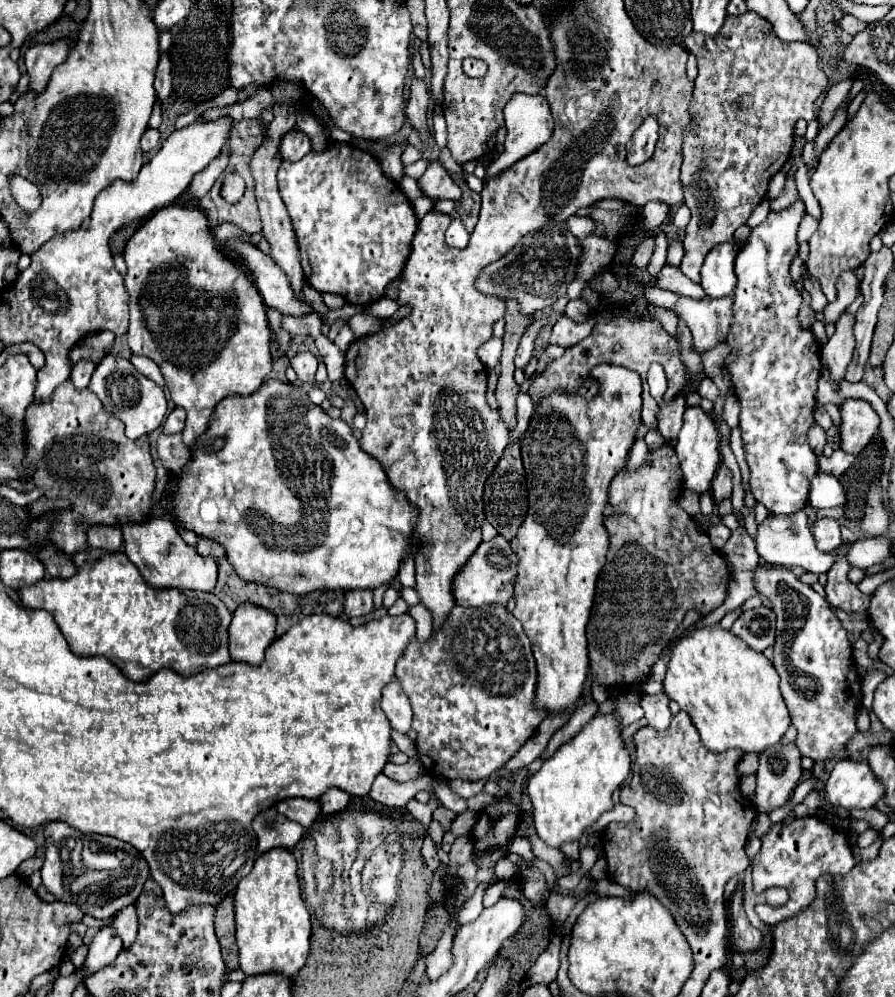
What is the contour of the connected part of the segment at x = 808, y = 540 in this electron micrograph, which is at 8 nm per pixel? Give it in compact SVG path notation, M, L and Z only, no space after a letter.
M805 509L797 511L795 515L769 515L761 525L757 525L757 531L755 531L753 539L755 539L755 549L757 549L757 555L761 557L761 561L771 563L771 565L801 567L809 573L819 575L819 573L827 573L833 567L833 563L837 561L837 551L839 549L823 553L815 547Z

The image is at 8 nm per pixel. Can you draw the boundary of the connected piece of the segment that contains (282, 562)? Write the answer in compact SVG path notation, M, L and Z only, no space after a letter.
M273 379L265 381L259 387L259 391L247 397L233 395L217 403L207 431L191 447L191 463L187 463L183 471L175 475L175 485L177 485L175 489L167 489L171 497L165 499L165 507L163 507L171 515L175 525L187 531L193 531L199 537L221 543L227 551L229 563L235 567L237 575L243 581L261 583L261 585L267 585L279 591L287 591L287 593L295 593L295 595L305 595L317 589L343 589L343 591L367 589L367 587L373 589L383 583L391 583L399 573L397 567L401 559L409 555L411 531L417 521L415 507L411 507L411 503L407 503L407 499L387 483L387 475L383 467L379 465L379 461L371 459L371 455L361 451L359 441L353 437L353 431L345 421L331 419L319 405L313 405L309 401L307 393L301 387L283 383L283 381L273 381Z

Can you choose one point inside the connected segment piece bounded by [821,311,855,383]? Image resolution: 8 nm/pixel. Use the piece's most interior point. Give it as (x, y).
(836, 353)

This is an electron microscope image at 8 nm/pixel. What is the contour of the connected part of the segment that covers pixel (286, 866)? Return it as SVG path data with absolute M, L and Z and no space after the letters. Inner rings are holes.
M281 847L259 855L251 873L239 881L233 903L239 969L245 975L277 971L293 977L305 965L311 935L311 917L301 899L295 857Z

